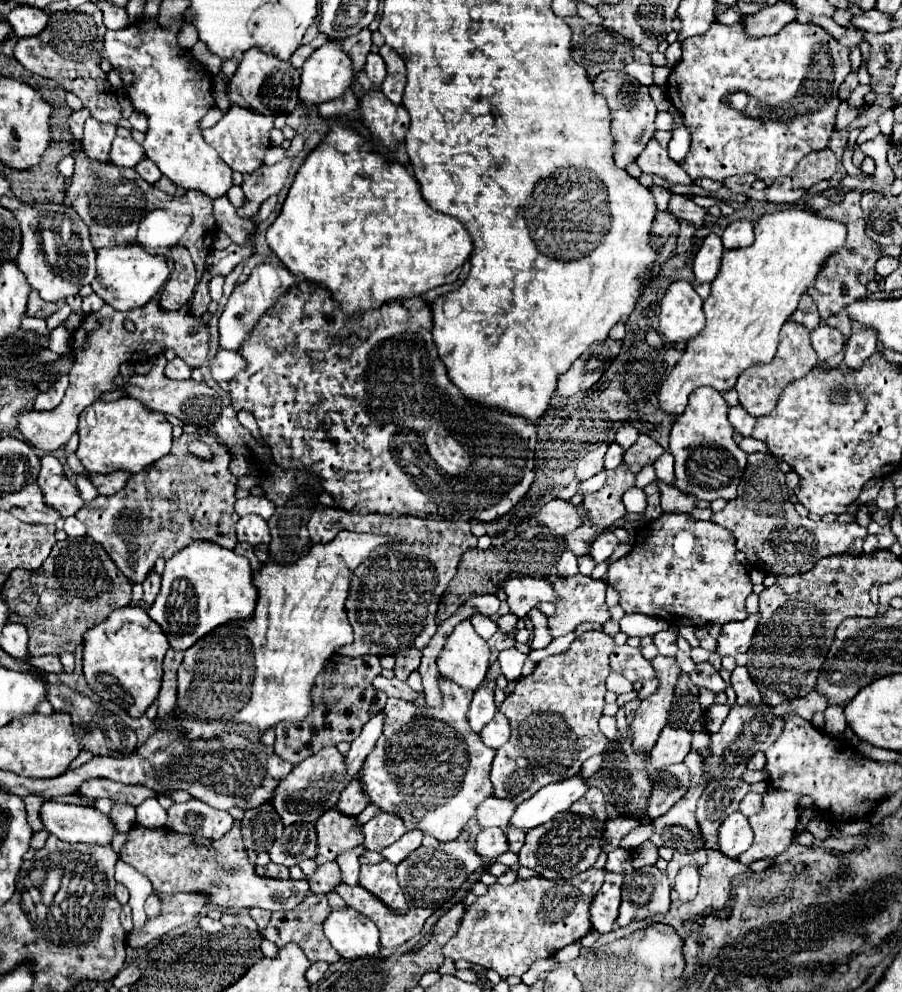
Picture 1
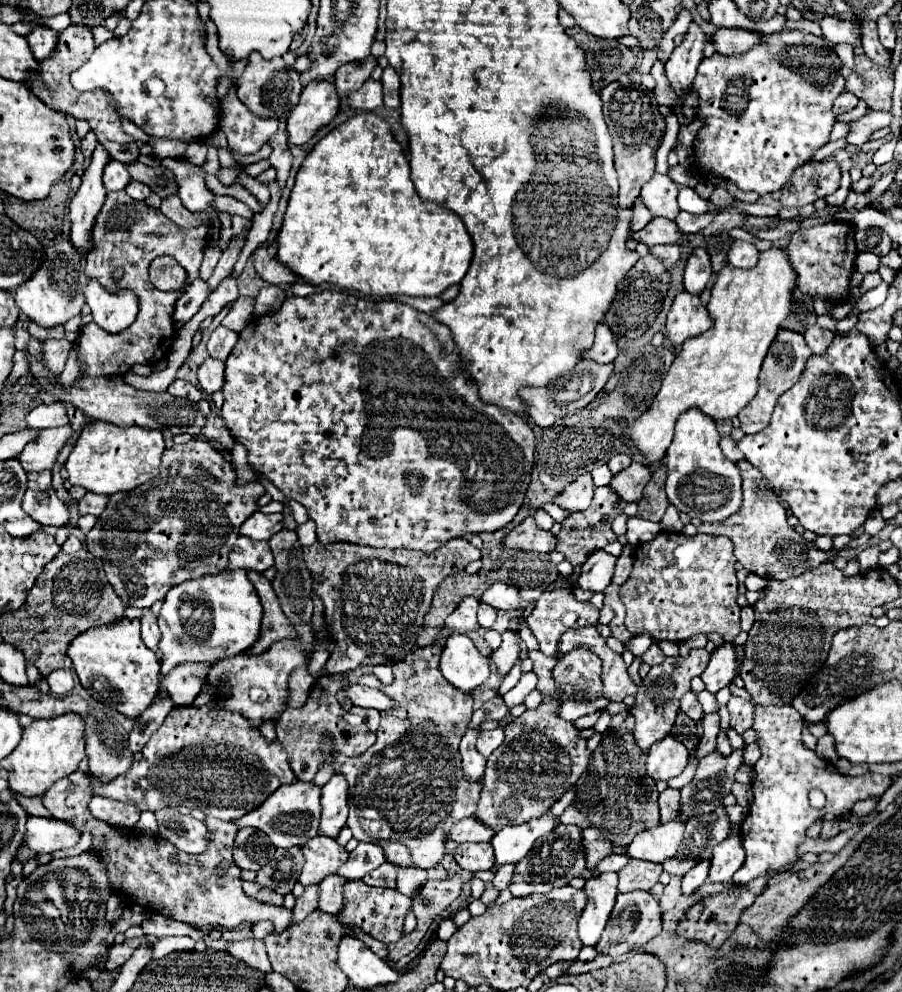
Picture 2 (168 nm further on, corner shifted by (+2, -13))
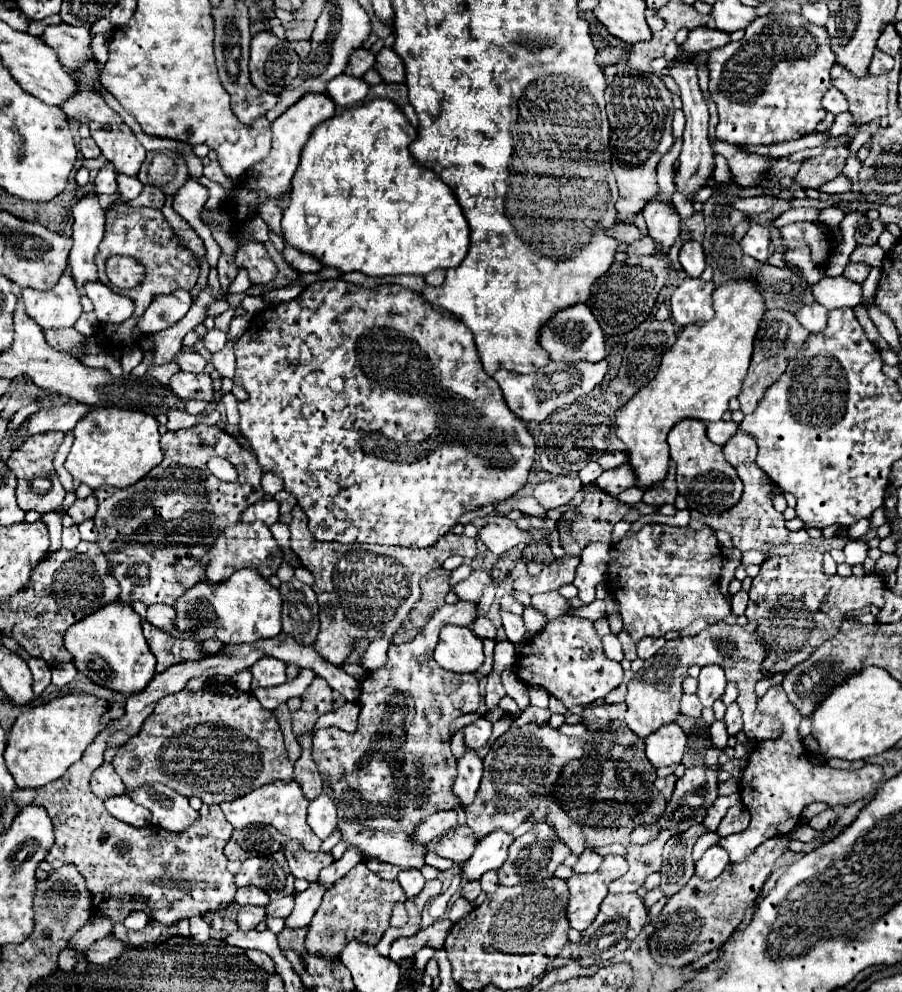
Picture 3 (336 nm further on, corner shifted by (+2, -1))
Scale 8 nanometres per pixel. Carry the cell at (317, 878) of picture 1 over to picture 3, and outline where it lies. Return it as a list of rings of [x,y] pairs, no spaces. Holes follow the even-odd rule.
[[[292,893],[292,895],[288,895],[288,897],[282,897],[280,901],[268,903],[266,913],[268,913],[268,915],[274,915],[274,917],[286,919],[286,917],[292,913],[292,909],[294,909],[294,899],[296,899],[296,893]]]

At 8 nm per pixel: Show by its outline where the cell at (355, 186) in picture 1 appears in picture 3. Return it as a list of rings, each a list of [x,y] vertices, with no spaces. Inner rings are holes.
[[[372,99],[368,103],[344,109],[342,113],[334,115],[332,119],[320,123],[312,131],[308,143],[302,149],[300,165],[298,165],[294,177],[292,177],[292,191],[288,195],[288,205],[282,211],[282,233],[284,233],[286,245],[290,245],[290,247],[294,247],[294,249],[298,249],[302,253],[308,253],[308,255],[316,257],[324,267],[334,267],[334,269],[338,269],[342,273],[360,271],[360,273],[370,275],[370,277],[384,277],[384,275],[428,275],[428,273],[432,273],[436,269],[458,267],[462,263],[462,259],[466,257],[466,253],[468,253],[468,243],[470,243],[468,221],[462,215],[462,207],[458,205],[454,191],[448,185],[444,185],[430,169],[420,167],[412,159],[412,155],[408,151],[408,145],[414,139],[416,139],[416,129],[406,121],[404,113],[390,99]]]

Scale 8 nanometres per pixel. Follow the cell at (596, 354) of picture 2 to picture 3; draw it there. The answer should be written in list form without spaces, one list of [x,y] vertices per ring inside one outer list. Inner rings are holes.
[[[574,305],[572,309],[564,309],[560,313],[556,313],[556,317],[552,317],[552,321],[548,321],[548,325],[540,331],[540,343],[544,343],[544,349],[548,349],[552,361],[564,361],[564,363],[572,363],[572,361],[602,361],[606,357],[606,337],[596,321],[596,317],[592,317],[592,311],[588,305]]]

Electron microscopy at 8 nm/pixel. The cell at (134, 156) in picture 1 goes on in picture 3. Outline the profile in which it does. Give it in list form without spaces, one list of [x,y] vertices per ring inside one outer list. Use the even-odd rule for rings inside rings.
[[[106,161],[102,167],[100,167],[100,171],[98,171],[98,175],[96,175],[96,179],[94,179],[94,189],[96,189],[96,193],[104,193],[104,195],[114,195],[116,191],[118,191],[118,185],[116,185],[116,169],[114,169],[114,165],[110,163],[110,161]]]

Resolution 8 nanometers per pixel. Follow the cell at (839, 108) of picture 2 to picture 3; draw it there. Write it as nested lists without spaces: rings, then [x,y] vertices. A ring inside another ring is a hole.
[[[836,87],[828,89],[828,93],[824,95],[822,103],[824,103],[824,109],[830,111],[830,113],[834,113],[834,115],[840,115],[842,111],[848,111],[848,105],[850,105],[848,99],[844,97],[844,93],[838,91]]]

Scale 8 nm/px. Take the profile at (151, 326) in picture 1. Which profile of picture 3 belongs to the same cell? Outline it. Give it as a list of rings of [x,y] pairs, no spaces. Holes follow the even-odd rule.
[[[120,195],[112,203],[112,207],[106,211],[106,233],[104,233],[104,239],[102,239],[102,243],[98,247],[98,253],[96,253],[98,279],[106,285],[110,283],[110,279],[106,277],[104,263],[112,255],[134,257],[146,269],[140,285],[136,285],[134,289],[118,289],[118,293],[122,293],[122,295],[126,295],[134,301],[134,305],[136,305],[134,315],[120,325],[100,325],[100,331],[98,331],[98,337],[108,347],[116,347],[116,345],[126,347],[126,345],[132,345],[132,343],[140,341],[140,337],[136,337],[134,331],[138,329],[138,321],[144,315],[144,311],[148,309],[148,305],[154,301],[154,297],[156,295],[168,295],[176,289],[192,289],[196,285],[200,265],[198,265],[196,255],[180,243],[180,239],[176,237],[174,229],[170,227],[170,223],[166,221],[166,217],[162,215],[160,209],[152,209],[152,207],[134,209]]]

